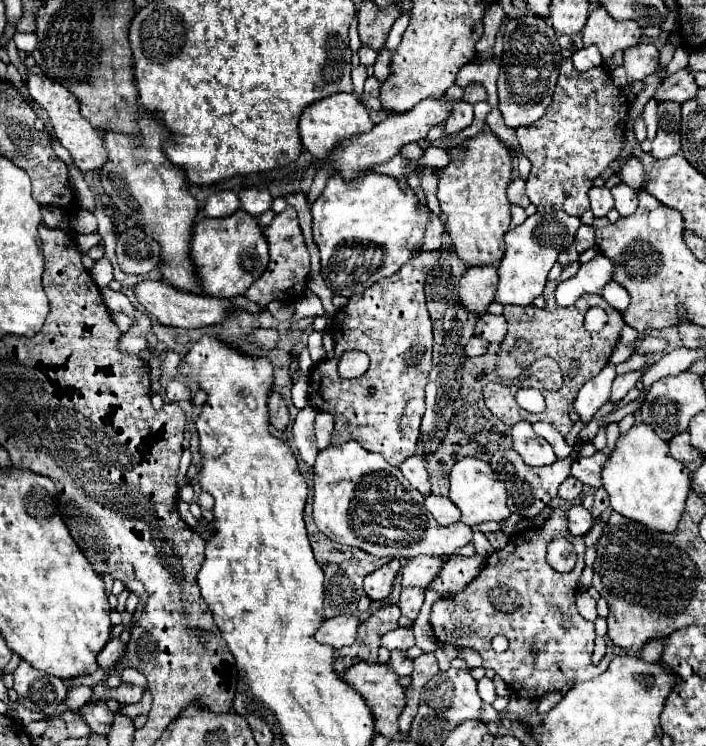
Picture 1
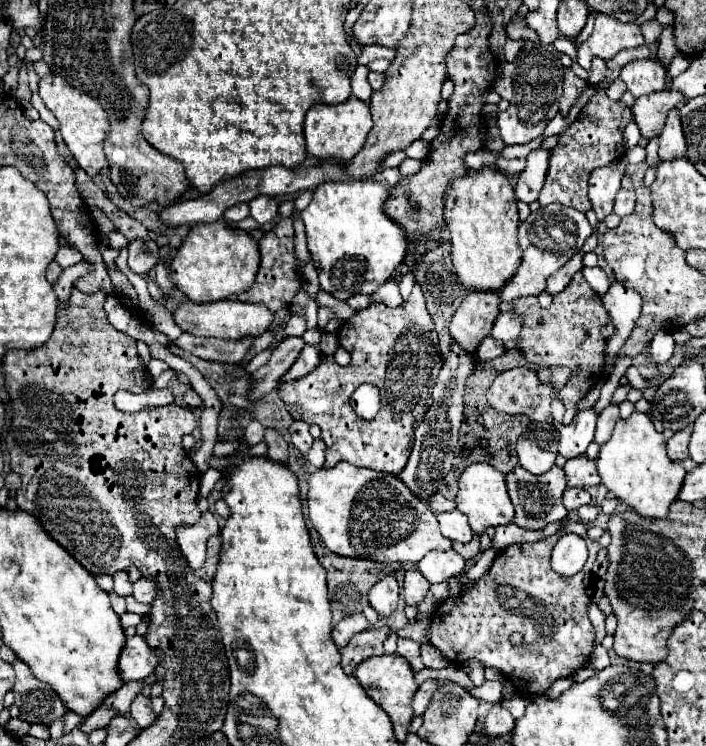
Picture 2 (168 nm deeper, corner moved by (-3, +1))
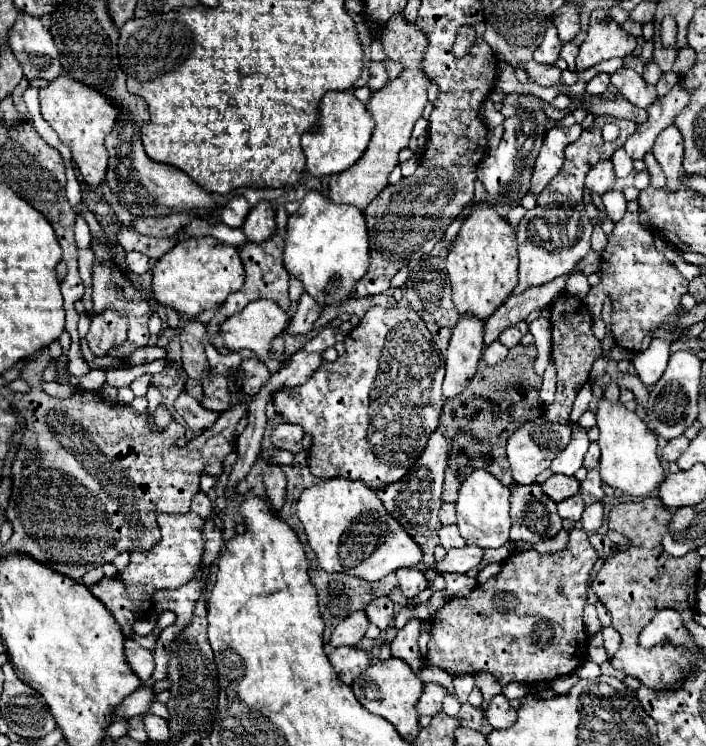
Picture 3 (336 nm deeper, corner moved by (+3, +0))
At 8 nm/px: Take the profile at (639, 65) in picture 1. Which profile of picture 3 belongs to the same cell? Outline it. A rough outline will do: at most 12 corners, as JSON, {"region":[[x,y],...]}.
{"region":[[622,67],[612,85],[634,107],[648,109],[656,87],[640,73]]}

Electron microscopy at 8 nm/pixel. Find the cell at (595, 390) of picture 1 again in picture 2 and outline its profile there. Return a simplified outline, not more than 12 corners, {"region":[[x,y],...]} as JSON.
{"region":[[596,406],[560,428],[558,454],[582,456],[594,440]]}

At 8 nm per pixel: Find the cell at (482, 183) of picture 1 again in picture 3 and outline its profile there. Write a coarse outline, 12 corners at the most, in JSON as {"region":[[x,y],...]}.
{"region":[[484,201],[446,269],[460,315],[484,321],[518,283],[514,229]]}

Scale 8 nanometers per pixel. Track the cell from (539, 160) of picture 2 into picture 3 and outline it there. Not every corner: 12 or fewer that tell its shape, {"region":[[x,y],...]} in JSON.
{"region":[[580,125],[546,133],[532,175],[538,195],[564,163],[564,149],[582,133]]}

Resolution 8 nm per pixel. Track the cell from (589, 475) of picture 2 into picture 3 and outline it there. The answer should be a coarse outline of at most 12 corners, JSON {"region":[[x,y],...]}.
{"region":[[552,475],[542,483],[544,495],[556,503],[576,495],[574,477]]}

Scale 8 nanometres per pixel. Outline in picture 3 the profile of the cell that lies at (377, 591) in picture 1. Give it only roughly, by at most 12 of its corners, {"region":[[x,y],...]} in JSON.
{"region":[[378,597],[366,607],[366,615],[378,629],[394,621],[390,597]]}

